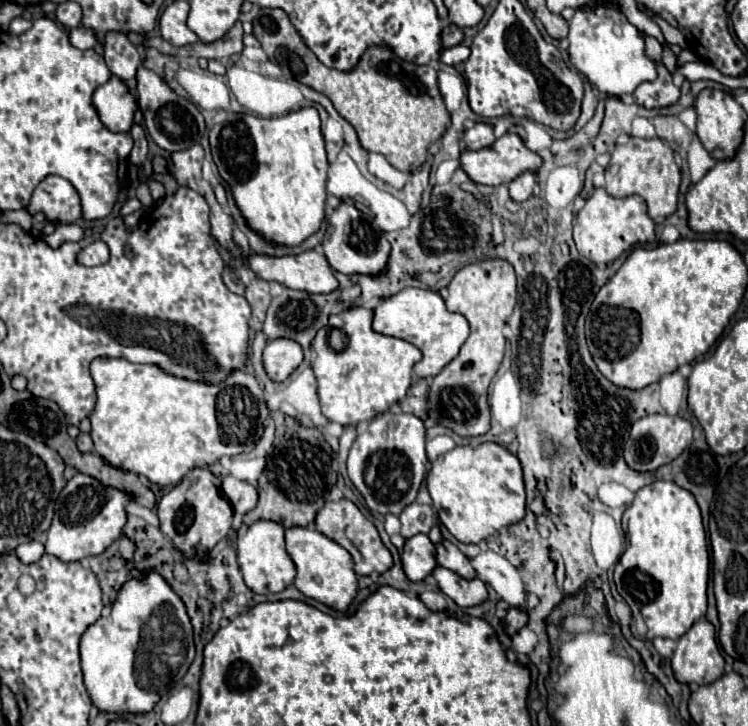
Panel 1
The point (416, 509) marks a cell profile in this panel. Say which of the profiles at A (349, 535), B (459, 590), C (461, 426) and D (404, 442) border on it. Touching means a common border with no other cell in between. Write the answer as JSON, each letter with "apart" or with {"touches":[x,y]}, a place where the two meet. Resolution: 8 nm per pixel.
{"A":"apart","B":"apart","C":"apart","D":{"touches":[405,507]}}

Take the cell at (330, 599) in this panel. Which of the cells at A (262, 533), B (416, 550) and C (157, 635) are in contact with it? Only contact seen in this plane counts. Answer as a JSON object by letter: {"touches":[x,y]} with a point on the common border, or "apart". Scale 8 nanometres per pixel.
{"A":{"touches":[289,556]},"B":"apart","C":"apart"}

